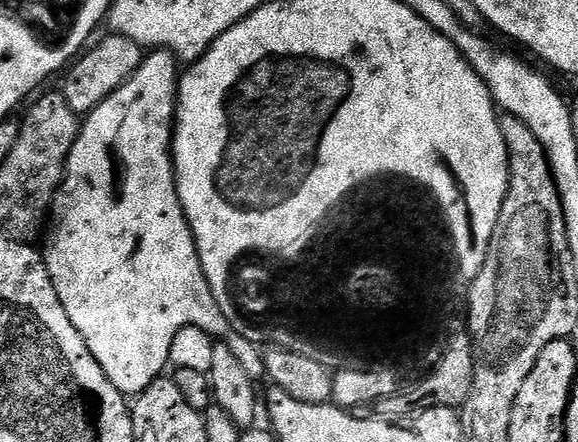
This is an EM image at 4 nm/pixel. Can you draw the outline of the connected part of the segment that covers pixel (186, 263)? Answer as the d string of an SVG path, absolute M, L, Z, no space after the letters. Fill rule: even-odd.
M153 50L144 57L143 63L133 72L133 76L117 92L113 92L97 108L93 108L86 115L85 121L79 127L79 135L73 144L73 148L67 157L67 164L63 176L63 182L55 192L55 201L49 211L50 221L56 222L55 231L47 242L45 257L47 271L53 280L53 288L57 288L57 296L69 316L73 320L73 328L81 332L89 352L93 352L93 360L101 364L101 372L109 376L113 388L117 388L125 396L138 396L149 388L168 369L171 361L171 349L177 332L181 332L183 326L196 326L205 330L206 334L216 340L223 340L223 344L229 348L233 356L241 363L247 375L254 382L266 377L264 372L264 360L260 347L233 330L209 288L209 280L201 268L199 253L195 247L195 237L187 223L185 212L181 208L179 193L175 187L175 160L171 157L171 139L175 124L175 99L179 97L179 80L181 77L180 67L174 54L167 50Z

